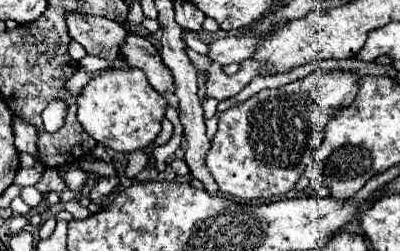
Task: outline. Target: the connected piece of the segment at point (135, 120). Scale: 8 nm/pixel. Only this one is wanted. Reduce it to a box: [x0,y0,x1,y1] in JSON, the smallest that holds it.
[78,69,166,153]

